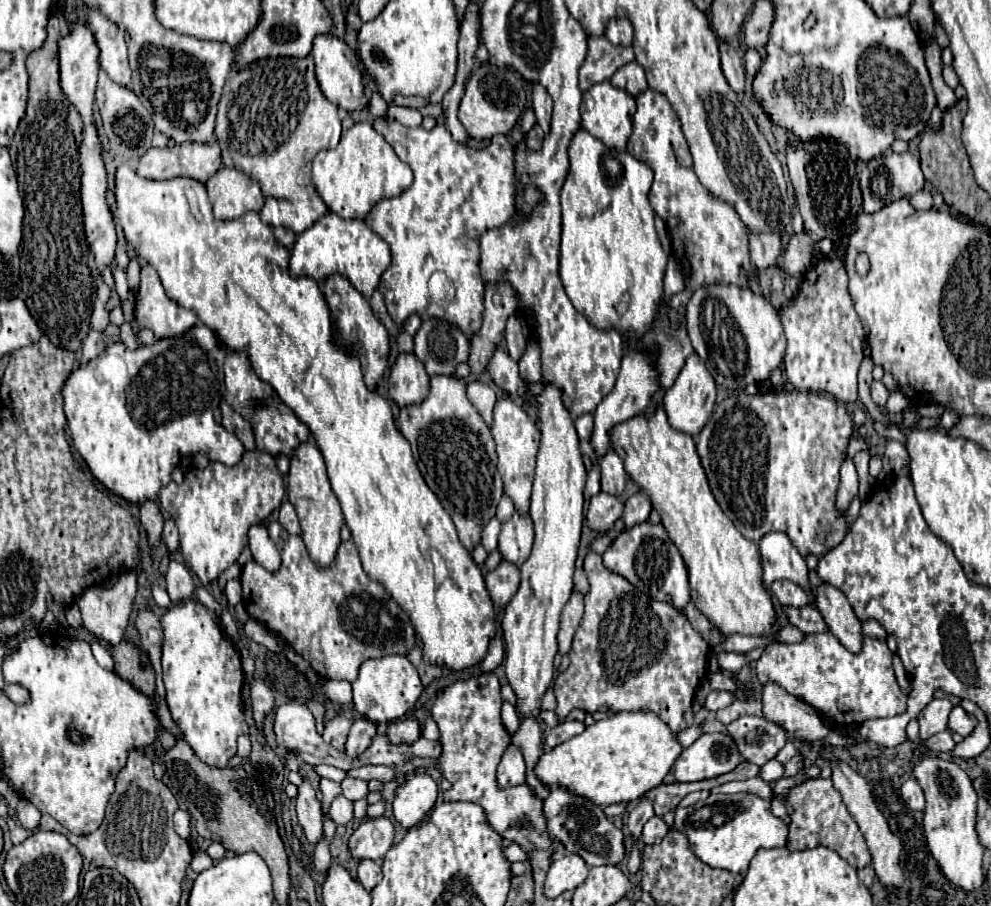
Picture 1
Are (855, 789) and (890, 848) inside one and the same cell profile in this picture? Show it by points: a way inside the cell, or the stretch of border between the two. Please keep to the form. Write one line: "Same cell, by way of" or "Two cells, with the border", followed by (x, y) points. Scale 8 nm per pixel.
Same cell, by way of (868, 820)

